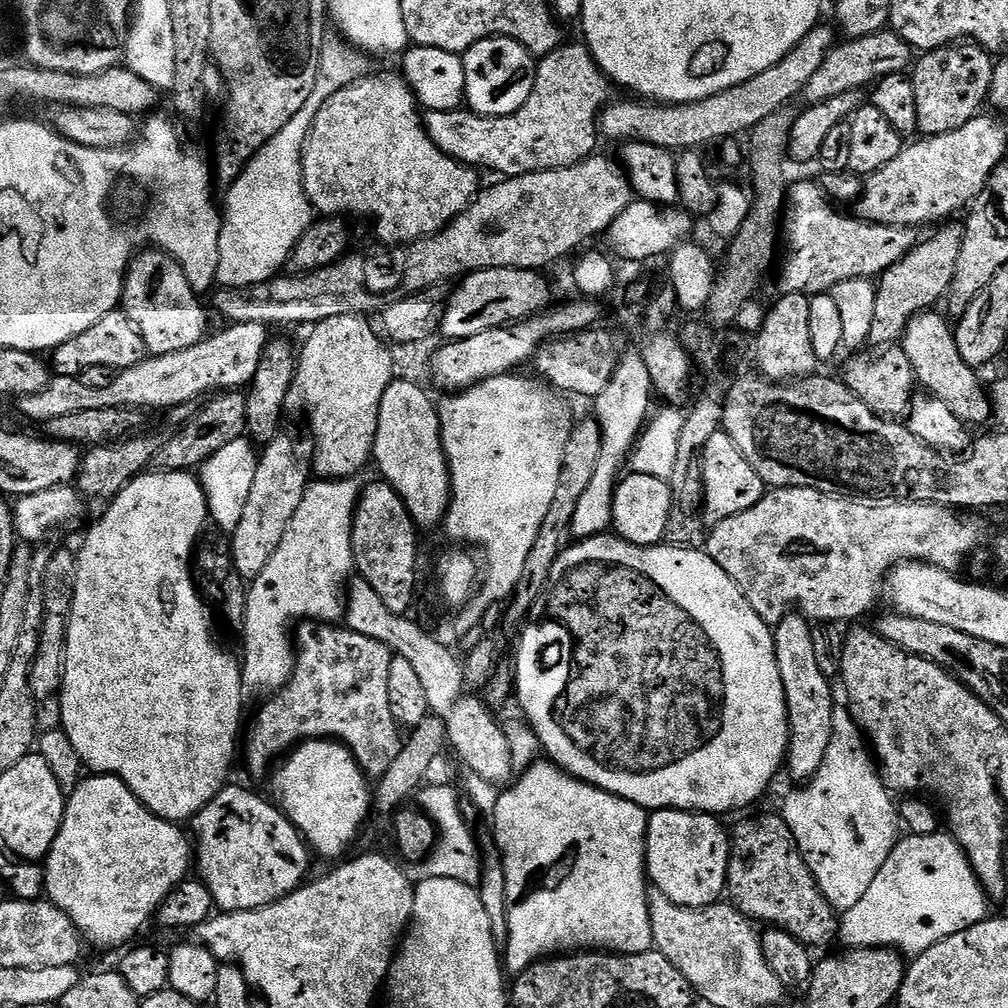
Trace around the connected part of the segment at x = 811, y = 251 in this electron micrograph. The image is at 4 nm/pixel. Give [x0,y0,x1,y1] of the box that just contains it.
[782,179,918,296]

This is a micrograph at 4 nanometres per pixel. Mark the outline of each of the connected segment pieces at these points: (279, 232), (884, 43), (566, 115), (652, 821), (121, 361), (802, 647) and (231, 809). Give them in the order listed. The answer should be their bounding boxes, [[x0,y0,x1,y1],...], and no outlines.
[[217,39,369,288],[802,30,914,105],[423,42,614,177],[646,808,730,908],[50,310,148,377],[772,614,837,782],[190,787,310,912]]

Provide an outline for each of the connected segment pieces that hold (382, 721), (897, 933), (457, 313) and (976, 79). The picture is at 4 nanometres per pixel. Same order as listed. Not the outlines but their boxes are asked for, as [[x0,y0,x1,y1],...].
[[242,622,405,778],[838,830,989,958],[440,268,553,342],[910,42,995,135]]

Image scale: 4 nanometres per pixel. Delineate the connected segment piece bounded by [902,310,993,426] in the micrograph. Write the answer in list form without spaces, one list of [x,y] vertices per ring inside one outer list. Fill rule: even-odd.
[[[929,310],[915,316],[908,324],[904,334],[902,347],[906,358],[910,358],[910,366],[914,370],[919,387],[925,393],[942,398],[954,414],[964,421],[965,425],[984,424],[993,419],[992,401],[986,388],[980,385],[977,369],[971,368],[958,354],[958,342],[953,325],[948,325],[947,315],[939,316],[939,311]]]

